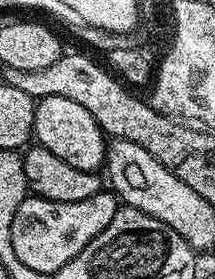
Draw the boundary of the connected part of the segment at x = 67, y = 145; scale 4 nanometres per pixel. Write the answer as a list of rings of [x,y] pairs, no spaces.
[[[61,95],[38,98],[33,137],[42,148],[53,151],[57,159],[69,163],[69,167],[77,167],[86,173],[94,173],[104,168],[108,142],[103,129],[97,119],[93,119],[93,115],[89,115],[89,111],[81,107],[81,103],[73,103],[73,99],[61,99]]]

